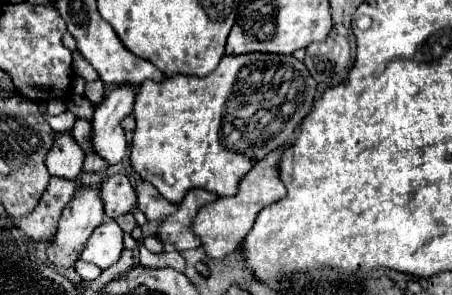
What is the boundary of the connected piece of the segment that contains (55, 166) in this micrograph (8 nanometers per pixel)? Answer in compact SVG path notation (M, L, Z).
M58 133L56 145L48 153L46 159L46 169L52 177L62 177L76 181L80 171L82 171L82 161L84 161L84 151L82 147L72 139L70 133Z

